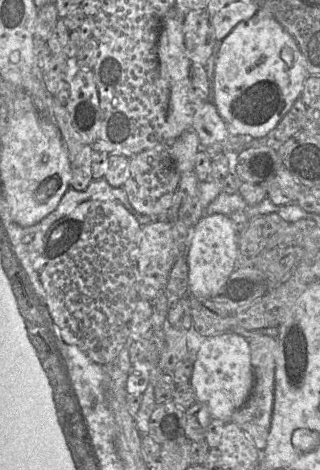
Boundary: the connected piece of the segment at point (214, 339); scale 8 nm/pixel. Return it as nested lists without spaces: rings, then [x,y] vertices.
[[[225,332],[206,338],[195,356],[190,384],[197,401],[208,406],[211,416],[206,430],[209,448],[217,448],[225,422],[248,400],[254,385],[249,340],[233,332]]]

